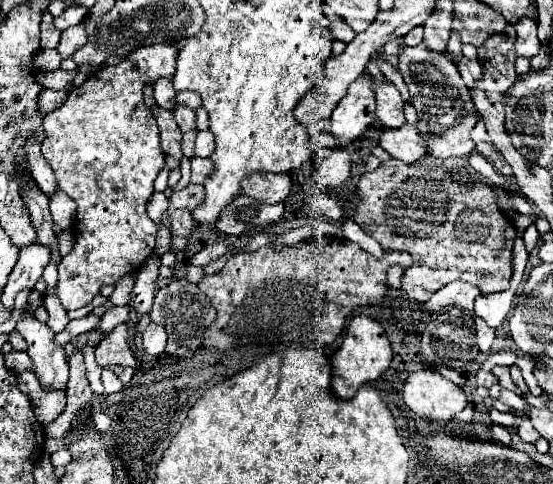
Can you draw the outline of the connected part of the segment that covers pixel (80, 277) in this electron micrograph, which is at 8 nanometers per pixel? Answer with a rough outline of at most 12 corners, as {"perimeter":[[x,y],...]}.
{"perimeter":[[154,44],[46,114],[42,154],[76,202],[58,264],[66,310],[136,272],[164,166],[144,84]]}

